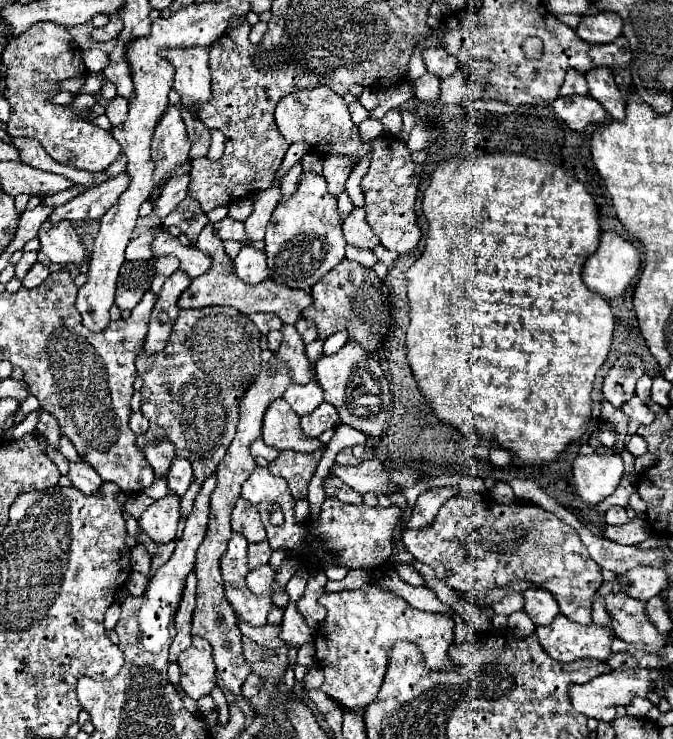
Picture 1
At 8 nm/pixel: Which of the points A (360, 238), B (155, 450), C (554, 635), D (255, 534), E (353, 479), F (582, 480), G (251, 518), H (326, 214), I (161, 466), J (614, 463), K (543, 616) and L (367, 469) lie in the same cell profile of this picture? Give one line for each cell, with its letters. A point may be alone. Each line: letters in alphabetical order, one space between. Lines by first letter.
A
B I
C
D G
E L
F J
H
K

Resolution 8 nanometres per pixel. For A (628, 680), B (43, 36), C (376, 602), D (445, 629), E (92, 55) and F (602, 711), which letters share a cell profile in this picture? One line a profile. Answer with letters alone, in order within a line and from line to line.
A F
B
C D
E

